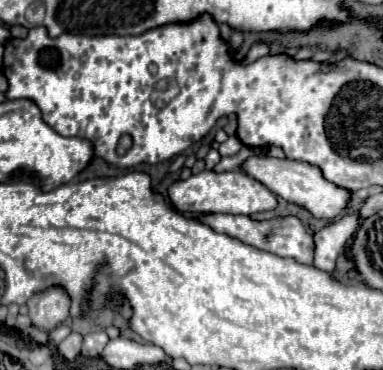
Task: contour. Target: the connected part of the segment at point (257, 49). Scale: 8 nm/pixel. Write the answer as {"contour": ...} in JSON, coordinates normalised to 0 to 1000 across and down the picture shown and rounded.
{"contour":[[[663,116],[658,127],[653,127],[653,138],[648,138],[648,149],[637,154],[637,165],[627,165],[632,176],[648,176],[648,170],[658,170],[658,165],[668,165],[674,154],[684,154],[684,149],[695,149],[700,143],[700,127],[695,122],[684,122],[684,116]]]}

